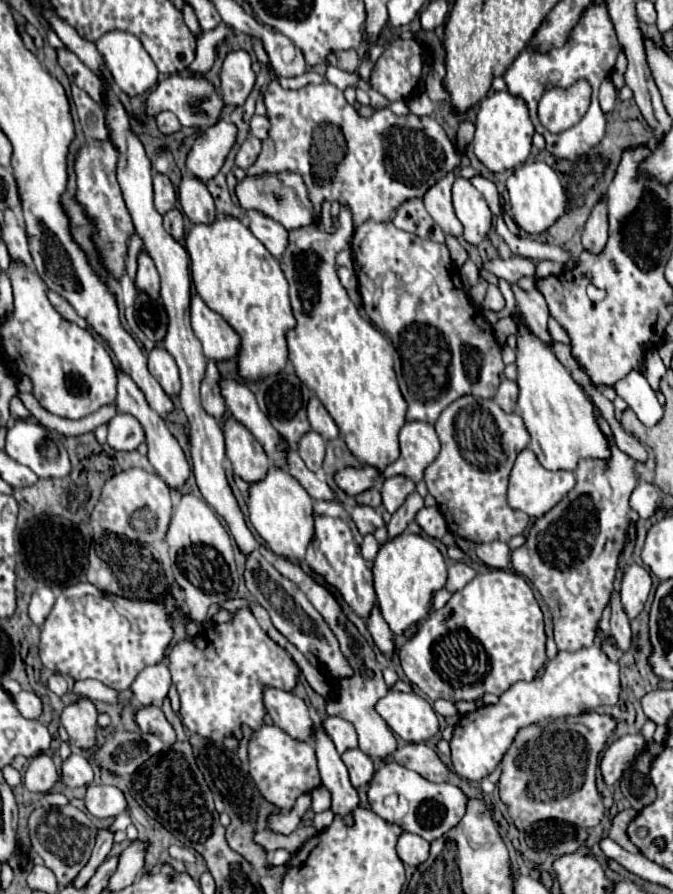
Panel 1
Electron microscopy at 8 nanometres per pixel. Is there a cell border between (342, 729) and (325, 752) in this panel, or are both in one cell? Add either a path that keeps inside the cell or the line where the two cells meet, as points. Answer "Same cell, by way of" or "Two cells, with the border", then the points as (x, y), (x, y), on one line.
Two cells, with the border (319, 723), (322, 730), (332, 739), (336, 750), (341, 755)

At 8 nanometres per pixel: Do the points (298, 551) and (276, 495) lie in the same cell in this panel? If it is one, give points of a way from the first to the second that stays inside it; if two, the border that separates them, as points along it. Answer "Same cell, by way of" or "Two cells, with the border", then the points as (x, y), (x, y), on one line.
Same cell, by way of (290, 523)

